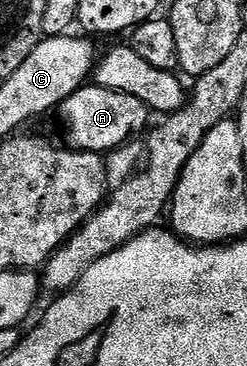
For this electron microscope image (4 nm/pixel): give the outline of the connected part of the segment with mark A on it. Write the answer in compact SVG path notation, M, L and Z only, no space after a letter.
M86 84L71 96L67 96L67 100L59 107L60 114L65 121L64 141L72 149L86 150L99 155L132 143L136 134L144 135L151 117L149 106L143 104L143 100L127 96L127 92L115 92L111 88L103 88L96 84Z

